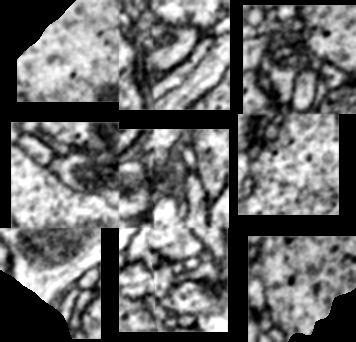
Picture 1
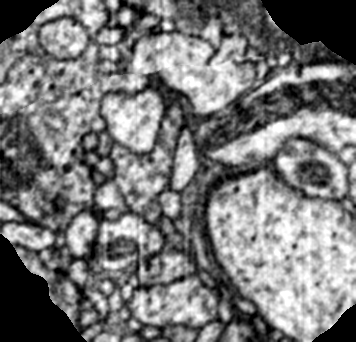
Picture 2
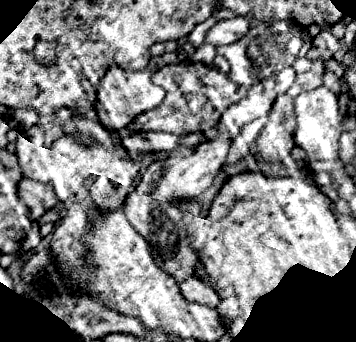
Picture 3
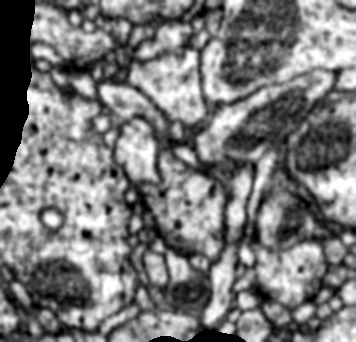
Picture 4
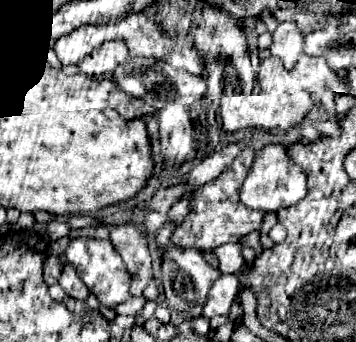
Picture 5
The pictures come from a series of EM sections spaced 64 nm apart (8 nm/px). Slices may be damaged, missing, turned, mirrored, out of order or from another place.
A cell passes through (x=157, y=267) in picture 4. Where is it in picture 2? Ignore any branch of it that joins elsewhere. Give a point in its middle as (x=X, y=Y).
(x=80, y=237)

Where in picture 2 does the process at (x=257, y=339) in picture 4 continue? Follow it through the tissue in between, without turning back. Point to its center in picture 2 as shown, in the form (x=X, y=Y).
(x=87, y=320)

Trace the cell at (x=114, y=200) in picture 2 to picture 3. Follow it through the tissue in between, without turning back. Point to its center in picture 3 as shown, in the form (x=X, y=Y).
(x=206, y=53)

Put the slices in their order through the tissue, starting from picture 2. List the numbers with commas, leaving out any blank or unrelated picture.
2, 5, 3, 1, 4

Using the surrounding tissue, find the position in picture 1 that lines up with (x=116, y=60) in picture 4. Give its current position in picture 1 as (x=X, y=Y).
(x=193, y=271)

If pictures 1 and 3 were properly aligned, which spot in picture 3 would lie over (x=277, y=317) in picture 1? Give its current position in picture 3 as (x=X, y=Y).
(x=2, y=95)

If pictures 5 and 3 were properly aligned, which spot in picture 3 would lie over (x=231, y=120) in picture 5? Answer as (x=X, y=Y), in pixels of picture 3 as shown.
(x=128, y=169)

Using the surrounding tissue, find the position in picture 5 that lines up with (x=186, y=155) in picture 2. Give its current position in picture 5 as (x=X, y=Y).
(x=207, y=168)

